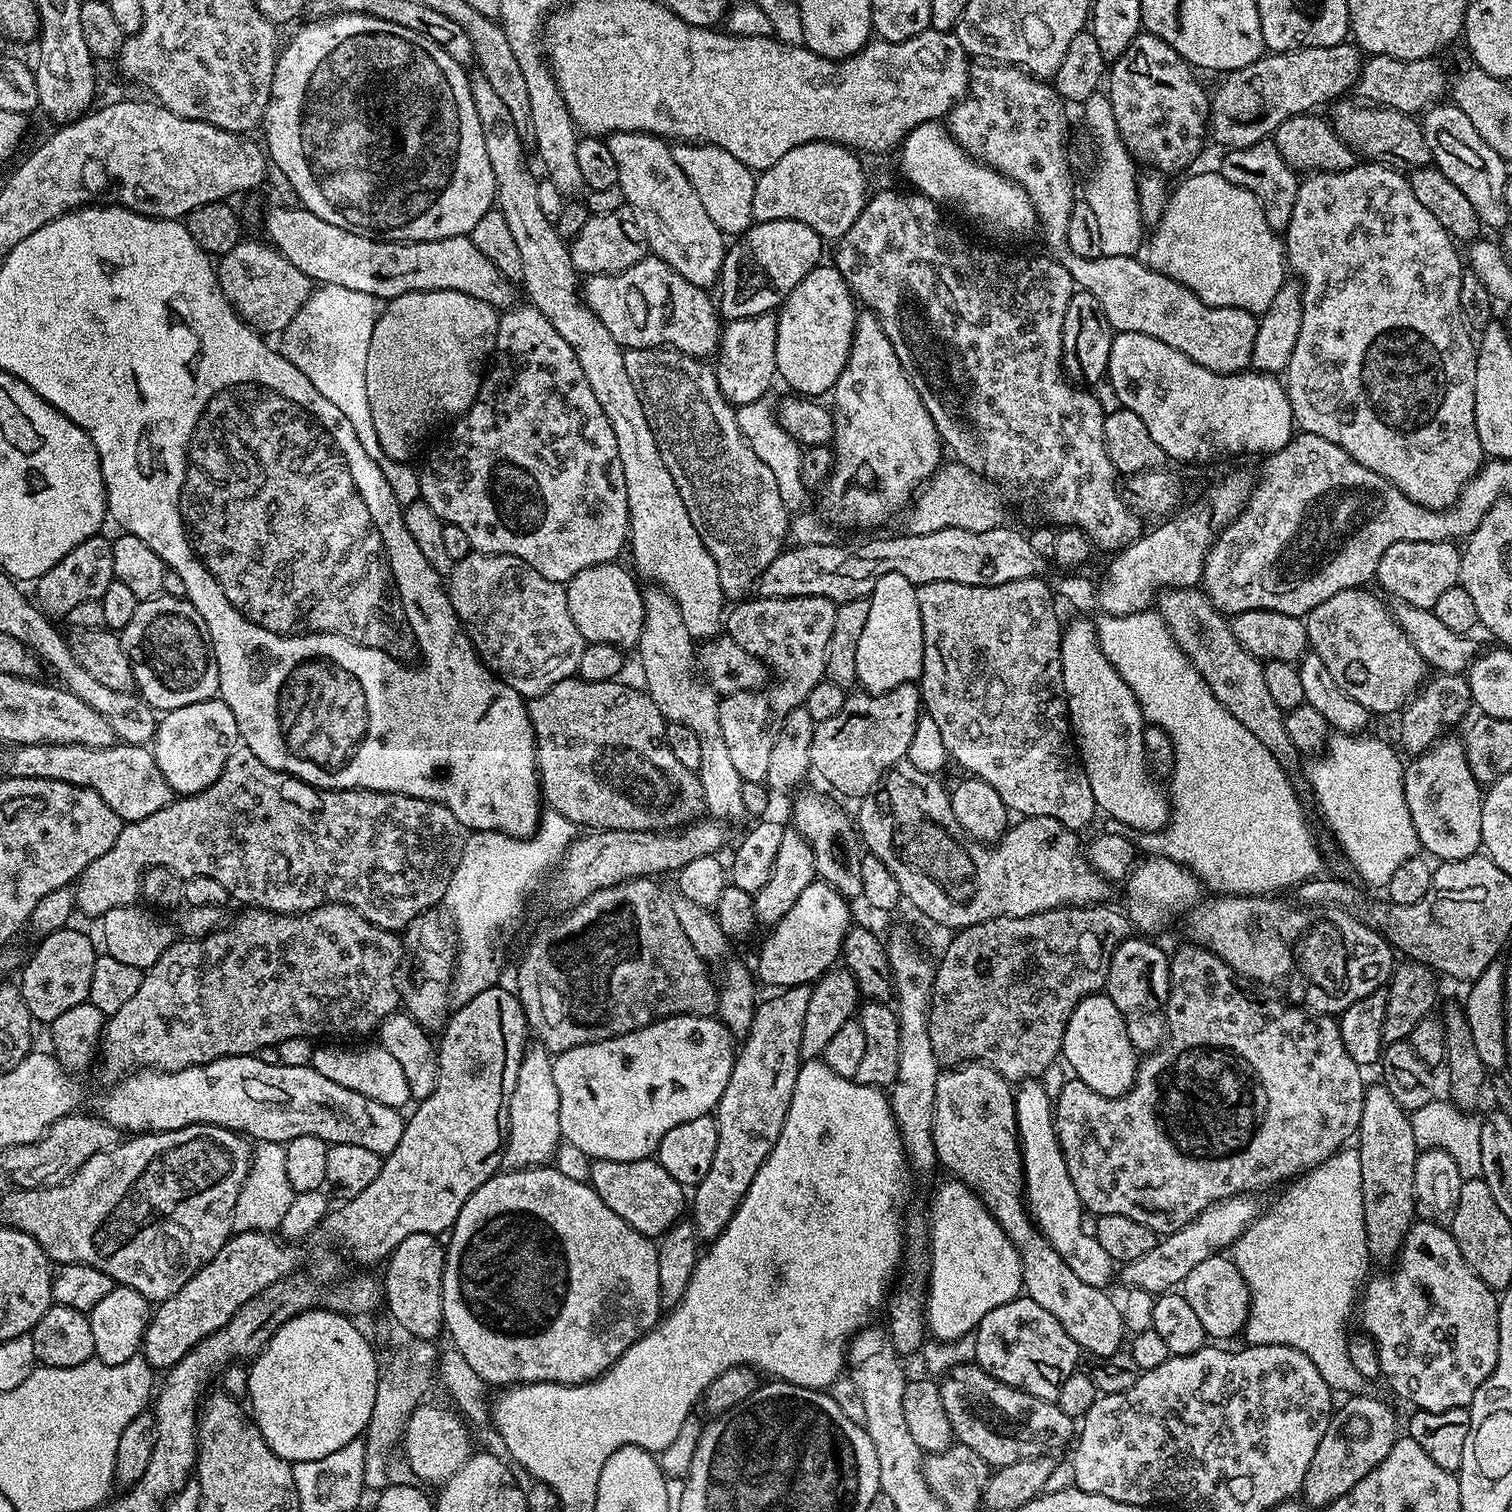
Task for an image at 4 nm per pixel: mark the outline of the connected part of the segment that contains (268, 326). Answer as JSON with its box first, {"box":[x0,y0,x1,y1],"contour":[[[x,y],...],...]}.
{"box":[215,239,314,334],"contour":[[[241,239],[234,250],[219,257],[215,265],[216,281],[224,296],[232,304],[237,316],[250,328],[261,334],[283,333],[284,327],[292,321],[296,311],[308,301],[314,291],[314,281],[302,274],[294,262],[290,262],[272,247],[271,243],[259,244],[256,240]]]}

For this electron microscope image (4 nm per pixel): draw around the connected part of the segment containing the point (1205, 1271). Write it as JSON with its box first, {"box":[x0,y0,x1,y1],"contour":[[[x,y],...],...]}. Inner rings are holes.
{"box":[1183,1255,1250,1342],"contour":[[[1227,1255],[1211,1256],[1206,1258],[1206,1262],[1198,1262],[1198,1266],[1190,1270],[1183,1295],[1186,1302],[1190,1302],[1194,1314],[1198,1314],[1198,1319],[1202,1321],[1205,1337],[1217,1336],[1220,1339],[1217,1341],[1228,1342],[1224,1340],[1231,1336],[1239,1337],[1243,1333],[1250,1311],[1250,1293],[1243,1274]]]}

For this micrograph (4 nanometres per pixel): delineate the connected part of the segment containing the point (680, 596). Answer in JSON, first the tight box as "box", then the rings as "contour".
{"box":[471,74,726,642],"contour":[[[479,74],[471,77],[474,110],[478,110],[478,122],[482,122],[482,138],[486,138],[486,154],[490,157],[490,166],[496,179],[495,207],[506,218],[510,225],[510,235],[518,246],[522,258],[522,287],[528,291],[527,303],[546,314],[546,322],[562,334],[562,339],[574,350],[574,358],[578,358],[578,366],[582,366],[582,374],[586,374],[586,382],[590,382],[590,390],[594,390],[594,398],[602,406],[602,412],[610,422],[610,430],[614,430],[614,442],[618,446],[618,458],[622,458],[622,474],[626,474],[626,498],[628,499],[628,530],[630,533],[630,552],[632,548],[631,567],[637,577],[645,576],[648,582],[669,592],[682,614],[682,622],[686,622],[686,630],[690,630],[693,641],[703,642],[713,639],[721,631],[722,613],[725,611],[726,597],[722,590],[722,582],[718,578],[718,565],[710,558],[710,550],[698,538],[698,530],[694,530],[694,522],[690,522],[690,514],[686,514],[686,502],[682,502],[682,494],[678,494],[678,486],[674,486],[674,478],[670,478],[670,470],[666,470],[666,462],[662,462],[662,454],[658,450],[658,442],[654,438],[654,430],[650,430],[650,422],[646,418],[646,410],[642,410],[642,398],[634,390],[634,382],[630,382],[630,373],[626,371],[625,349],[598,322],[598,314],[590,310],[584,303],[583,295],[578,291],[578,273],[572,265],[572,253],[566,241],[556,233],[556,225],[542,214],[538,203],[538,180],[532,177],[532,172],[524,168],[525,141],[514,126],[514,118],[510,114],[510,106],[502,103],[494,86],[485,76]]]}

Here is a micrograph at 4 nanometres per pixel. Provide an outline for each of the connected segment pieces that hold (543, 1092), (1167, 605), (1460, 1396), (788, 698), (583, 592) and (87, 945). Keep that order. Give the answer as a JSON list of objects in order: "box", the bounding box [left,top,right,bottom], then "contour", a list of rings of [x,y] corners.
[{"box":[503,1042,562,1168],"contour":[[[539,1042],[529,1043],[524,1050],[522,1066],[518,1066],[518,1082],[508,1103],[508,1139],[504,1141],[503,1167],[539,1168],[555,1157],[562,1137],[558,1122],[558,1086],[554,1083],[553,1053]]]},{"box":[1158,587,1298,770],"contour":[[[1199,587],[1167,589],[1159,597],[1158,611],[1172,631],[1176,645],[1188,655],[1198,674],[1202,674],[1214,698],[1218,698],[1218,702],[1222,702],[1222,706],[1226,706],[1226,710],[1230,710],[1230,714],[1234,714],[1234,718],[1238,718],[1270,754],[1274,754],[1285,770],[1291,769],[1298,753],[1294,742],[1290,742],[1290,734],[1286,734],[1285,709],[1280,708],[1270,695],[1264,664],[1234,638],[1229,617],[1213,606]]]},{"box":[1372,1219,1500,1412],"contour":[[[1417,1219],[1407,1234],[1404,1235],[1404,1245],[1400,1247],[1400,1255],[1395,1261],[1396,1277],[1392,1280],[1392,1288],[1380,1292],[1372,1304],[1372,1332],[1376,1347],[1376,1357],[1380,1363],[1380,1375],[1404,1400],[1409,1400],[1413,1409],[1421,1412],[1437,1412],[1438,1410],[1454,1410],[1455,1408],[1468,1408],[1472,1403],[1474,1394],[1486,1378],[1494,1370],[1498,1362],[1498,1310],[1500,1302],[1497,1293],[1486,1286],[1486,1282],[1478,1279],[1472,1273],[1472,1267],[1462,1258],[1462,1250],[1458,1250],[1458,1242],[1454,1242],[1451,1231],[1445,1225],[1435,1224],[1429,1220]]]},{"box":[718,596,836,781],"contour":[[[803,596],[802,598],[748,598],[737,603],[732,613],[726,616],[726,632],[742,650],[746,650],[767,664],[771,675],[780,681],[769,683],[755,692],[735,692],[723,697],[718,710],[718,722],[722,726],[722,738],[726,738],[726,746],[730,750],[730,758],[734,767],[744,781],[763,781],[770,770],[770,750],[774,750],[774,742],[784,725],[786,714],[790,710],[801,707],[804,700],[824,679],[826,670],[826,654],[830,646],[830,634],[834,630],[834,614],[836,605],[826,598]]]},{"box":[566,562,644,650],"contour":[[[620,562],[586,566],[586,570],[578,570],[566,585],[570,618],[574,618],[578,634],[582,634],[588,644],[615,644],[621,650],[629,650],[640,643],[644,625],[644,594],[641,585],[636,585],[637,577],[625,568]]]},{"box":[18,926,98,1022],"contour":[[[69,926],[51,932],[49,936],[43,937],[39,941],[36,953],[27,957],[26,963],[19,973],[18,987],[26,1006],[30,1010],[33,1021],[51,1022],[58,1018],[58,1014],[66,1014],[66,1010],[74,1010],[74,1006],[85,1003],[90,994],[90,978],[94,975],[94,962],[98,955],[98,948],[92,945],[92,940],[84,932],[79,932],[76,926]]]}]

